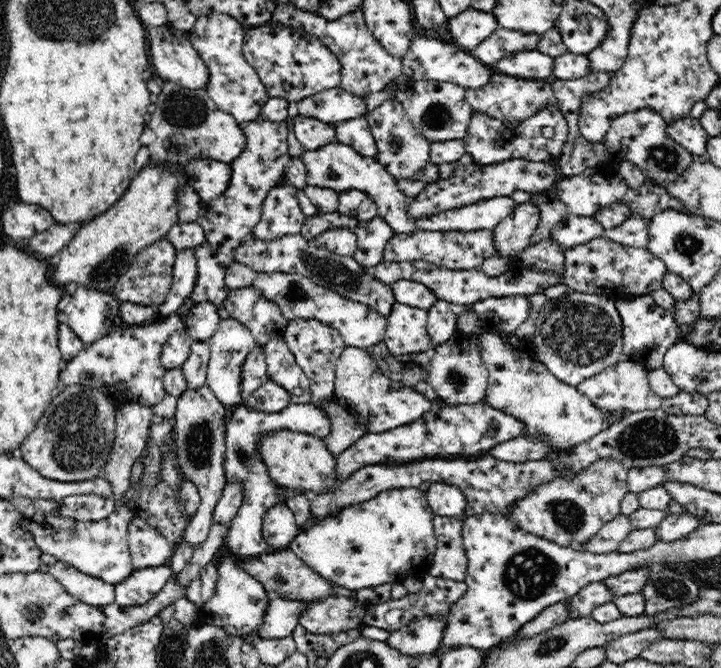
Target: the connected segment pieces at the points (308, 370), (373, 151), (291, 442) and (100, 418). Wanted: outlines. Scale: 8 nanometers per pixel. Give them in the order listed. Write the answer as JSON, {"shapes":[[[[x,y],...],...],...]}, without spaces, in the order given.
{"shapes":[[[[298,318],[291,320],[282,333],[287,347],[295,354],[296,362],[304,375],[310,379],[310,390],[314,404],[320,401],[334,400],[334,381],[336,378],[336,363],[345,344],[341,334],[331,326],[316,319]]],[[[352,118],[348,122],[333,124],[336,131],[336,142],[351,146],[358,154],[368,158],[378,156],[378,148],[374,141],[367,118]]],[[[272,430],[258,442],[260,457],[266,465],[270,478],[281,488],[299,490],[309,496],[332,492],[340,485],[336,477],[336,459],[323,439],[294,430]]],[[[68,385],[54,393],[54,400],[43,412],[36,428],[20,444],[23,459],[30,463],[44,478],[60,482],[82,482],[92,478],[104,477],[104,466],[110,448],[116,438],[115,412],[118,406],[104,393],[88,385]]]]}

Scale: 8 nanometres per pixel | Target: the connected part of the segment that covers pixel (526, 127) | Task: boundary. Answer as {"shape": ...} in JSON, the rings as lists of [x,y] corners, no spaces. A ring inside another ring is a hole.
{"shape":[[[559,106],[543,109],[515,128],[515,155],[528,161],[549,161],[562,153],[568,134]]]}

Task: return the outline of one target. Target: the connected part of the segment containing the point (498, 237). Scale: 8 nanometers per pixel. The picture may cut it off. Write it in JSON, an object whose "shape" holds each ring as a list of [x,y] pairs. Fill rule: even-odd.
{"shape":[[[533,202],[517,205],[506,219],[493,229],[497,256],[516,263],[518,254],[530,246],[539,221],[539,208]]]}

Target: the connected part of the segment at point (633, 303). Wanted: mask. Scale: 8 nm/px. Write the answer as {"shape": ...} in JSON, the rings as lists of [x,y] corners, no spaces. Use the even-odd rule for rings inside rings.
{"shape":[[[651,295],[620,298],[615,305],[623,326],[623,359],[640,363],[649,372],[662,367],[666,350],[683,339],[673,314],[656,304]]]}

